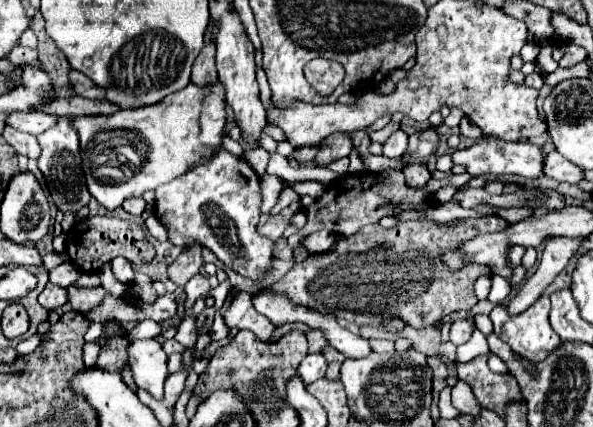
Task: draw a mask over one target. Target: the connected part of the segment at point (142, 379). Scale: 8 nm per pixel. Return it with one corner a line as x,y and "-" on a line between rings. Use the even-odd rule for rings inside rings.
136,340
128,346
128,362
134,370
134,380
140,388
146,388
156,400
164,398
164,380
166,370
166,352
158,340

